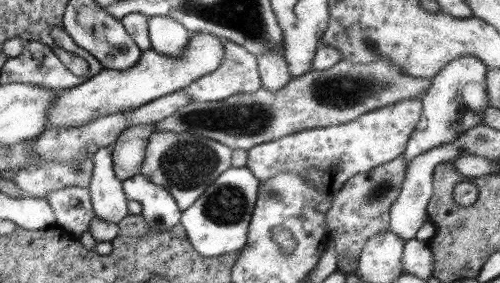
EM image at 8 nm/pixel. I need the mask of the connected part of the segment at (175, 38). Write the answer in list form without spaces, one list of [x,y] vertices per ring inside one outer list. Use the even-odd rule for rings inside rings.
[[[151,16],[147,20],[147,35],[150,50],[160,56],[177,58],[183,54],[192,34],[173,18]]]

